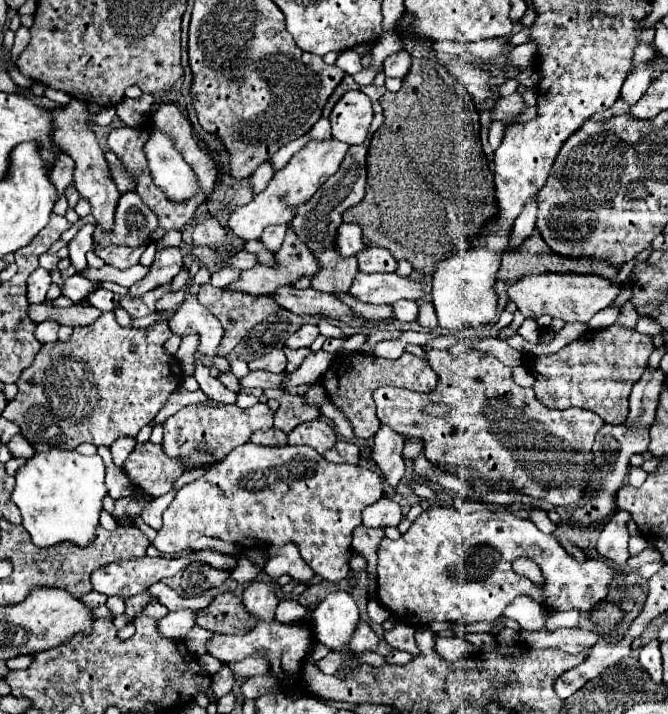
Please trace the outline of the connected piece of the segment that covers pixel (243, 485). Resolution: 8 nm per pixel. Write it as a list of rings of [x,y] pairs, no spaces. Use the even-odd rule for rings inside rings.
[[[254,443],[238,445],[226,455],[224,461],[212,465],[202,477],[184,485],[174,501],[164,511],[164,525],[154,539],[154,547],[160,555],[176,555],[188,549],[188,543],[196,537],[216,537],[234,545],[258,547],[258,545],[286,545],[294,543],[302,559],[320,575],[324,581],[338,583],[348,571],[348,551],[352,531],[362,521],[362,511],[384,495],[382,477],[366,467],[356,465],[334,465],[328,463],[310,447],[260,447]]]

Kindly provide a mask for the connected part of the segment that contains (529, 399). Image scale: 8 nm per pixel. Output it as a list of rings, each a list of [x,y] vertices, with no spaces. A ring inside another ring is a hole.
[[[426,351],[428,365],[438,375],[438,385],[430,393],[418,393],[400,387],[380,387],[374,391],[376,401],[376,417],[382,425],[394,429],[404,437],[418,435],[424,439],[424,453],[428,461],[440,461],[449,469],[456,465],[468,465],[471,470],[480,471],[493,480],[508,477],[516,483],[518,491],[536,499],[544,499],[552,505],[572,505],[580,497],[584,497],[588,479],[594,471],[594,457],[592,457],[592,443],[604,421],[588,411],[588,409],[564,409],[556,411],[542,405],[532,389],[524,389],[514,383],[512,367],[502,365],[488,353],[482,351],[466,351],[462,355],[452,355],[448,351]],[[430,403],[450,405],[446,417],[428,417],[424,407]]]

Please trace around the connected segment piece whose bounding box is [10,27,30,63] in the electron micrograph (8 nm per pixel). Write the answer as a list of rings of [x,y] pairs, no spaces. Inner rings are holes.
[[[20,27],[18,31],[16,31],[16,41],[14,41],[14,47],[12,47],[12,53],[10,53],[10,59],[12,59],[12,63],[16,63],[18,61],[18,57],[20,57],[20,53],[26,49],[26,45],[28,45],[28,29],[26,27]]]

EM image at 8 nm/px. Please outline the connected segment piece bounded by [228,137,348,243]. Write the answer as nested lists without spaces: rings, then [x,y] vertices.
[[[330,137],[330,139],[324,139],[324,141],[310,141],[306,143],[292,159],[290,163],[276,171],[274,177],[270,179],[268,187],[256,195],[248,205],[244,207],[238,207],[230,219],[228,219],[228,229],[234,237],[238,237],[242,243],[248,243],[248,241],[258,241],[262,231],[268,227],[268,225],[286,225],[294,219],[294,207],[306,203],[316,191],[318,187],[328,179],[332,177],[340,163],[344,161],[344,155],[348,151],[348,145]]]

